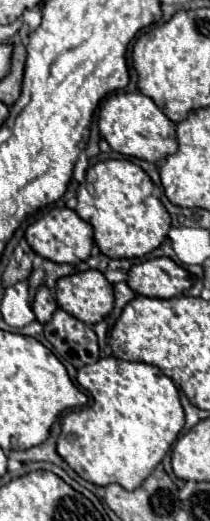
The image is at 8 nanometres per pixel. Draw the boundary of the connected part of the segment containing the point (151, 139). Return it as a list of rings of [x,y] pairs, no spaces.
[[[139,91],[111,95],[99,109],[99,131],[107,139],[111,149],[151,163],[157,163],[177,151],[175,127],[177,125],[167,119],[167,115],[153,103],[153,99]]]

